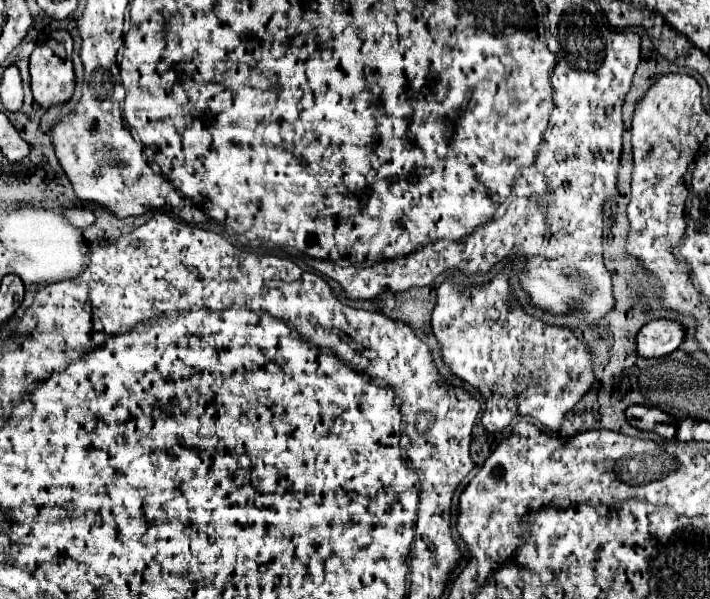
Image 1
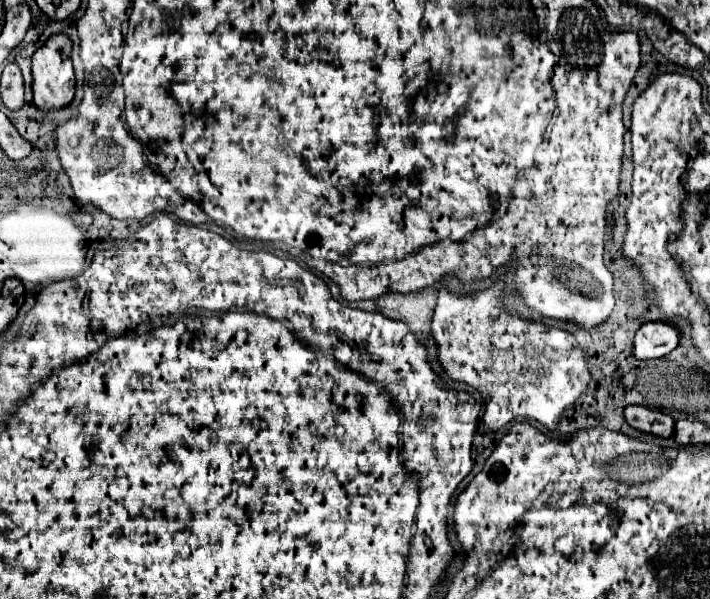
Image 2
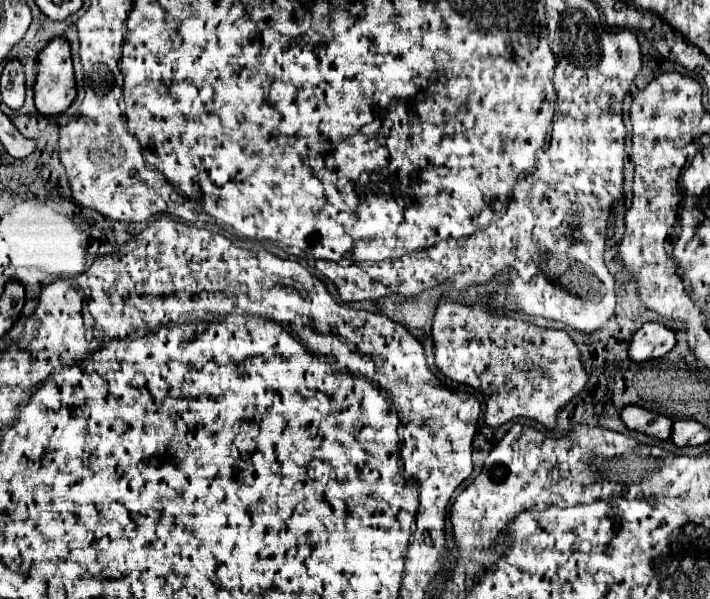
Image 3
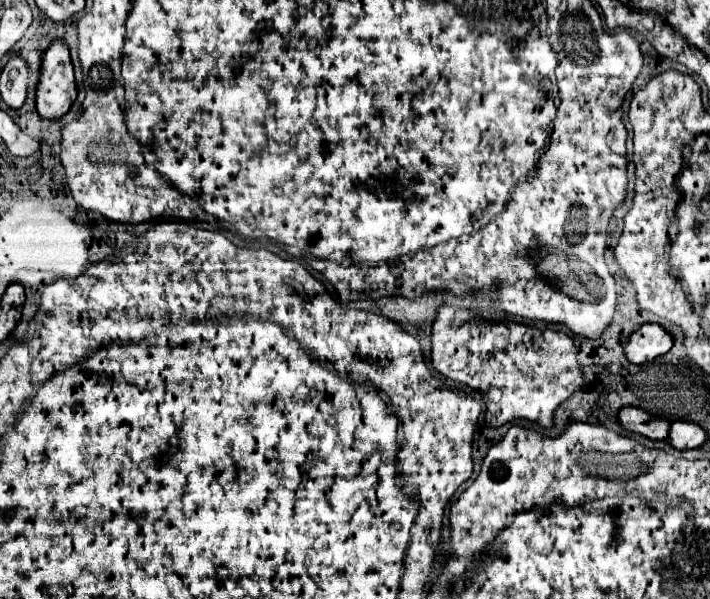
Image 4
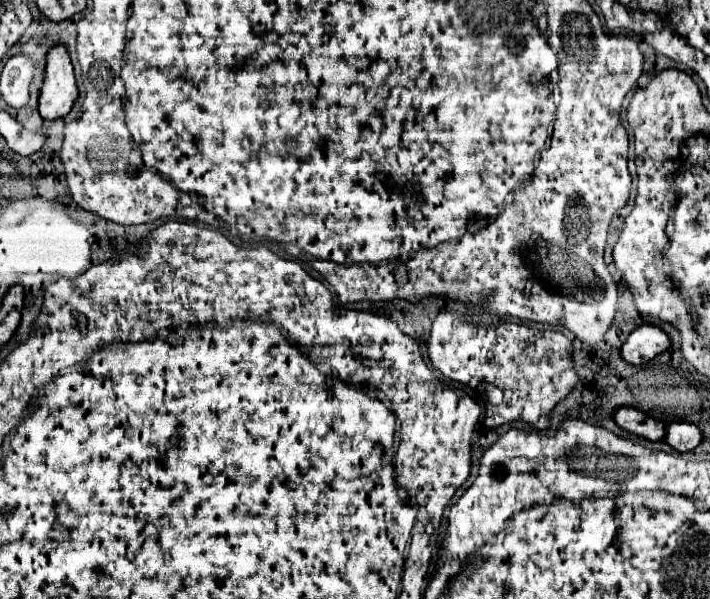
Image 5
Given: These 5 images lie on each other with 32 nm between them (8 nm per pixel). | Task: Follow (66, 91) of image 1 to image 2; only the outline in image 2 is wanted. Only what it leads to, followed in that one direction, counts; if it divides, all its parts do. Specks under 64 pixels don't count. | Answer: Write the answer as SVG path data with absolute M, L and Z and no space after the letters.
M64 34L52 36L32 58L32 76L34 76L34 104L42 112L56 112L66 108L74 100L74 70L72 70L72 42Z

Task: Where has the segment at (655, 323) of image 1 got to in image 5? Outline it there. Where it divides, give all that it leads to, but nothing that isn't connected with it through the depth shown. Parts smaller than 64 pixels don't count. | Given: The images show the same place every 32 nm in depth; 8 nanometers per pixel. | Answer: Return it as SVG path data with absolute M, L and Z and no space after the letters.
M640 326L622 344L620 354L628 364L638 366L638 364L650 362L654 356L668 350L668 346L670 346L670 340L660 328L656 328L656 326Z

